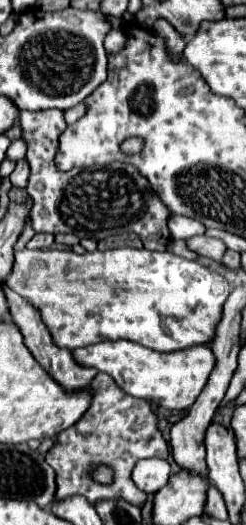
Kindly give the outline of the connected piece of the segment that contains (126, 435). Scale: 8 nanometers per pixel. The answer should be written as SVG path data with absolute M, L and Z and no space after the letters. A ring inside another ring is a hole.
M105 373L95 375L89 393L91 405L87 413L83 413L83 417L75 425L59 433L55 447L45 455L47 463L57 473L57 499L63 499L67 495L83 495L91 503L95 503L101 497L115 497L141 507L145 503L145 493L131 481L135 463L145 457L167 459L169 455L167 441L157 427L157 417L151 411L149 401L135 399L119 391L115 381L111 381L111 377L107 377ZM99 465L111 467L113 481L109 485L101 485L93 479L91 473Z

